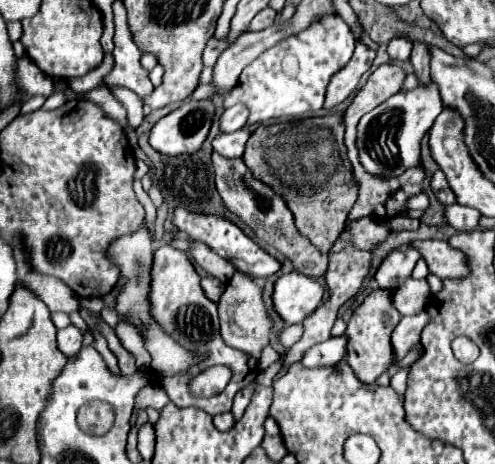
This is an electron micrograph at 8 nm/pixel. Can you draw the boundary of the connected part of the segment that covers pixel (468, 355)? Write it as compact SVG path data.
M458 337L458 339L454 339L452 349L454 349L456 357L458 357L462 363L472 363L472 361L478 357L478 349L476 349L476 345L472 345L472 341L468 341L466 337Z

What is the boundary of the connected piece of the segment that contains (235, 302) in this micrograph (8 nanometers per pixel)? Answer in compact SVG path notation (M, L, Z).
M234 273L234 277L226 283L226 291L222 293L218 301L218 315L220 315L220 325L222 325L222 339L236 347L246 351L252 357L260 357L262 347L268 345L268 331L270 331L270 321L266 317L266 309L262 303L262 289L254 285L252 277Z

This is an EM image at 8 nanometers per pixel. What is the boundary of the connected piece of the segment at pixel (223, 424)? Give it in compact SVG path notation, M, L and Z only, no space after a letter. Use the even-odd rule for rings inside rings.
M230 412L218 414L213 417L214 427L220 429L220 431L228 431L230 427L233 427L235 422L236 420Z

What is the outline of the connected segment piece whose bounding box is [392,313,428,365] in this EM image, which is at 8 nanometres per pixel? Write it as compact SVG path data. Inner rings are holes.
M420 313L414 317L402 317L402 321L392 331L392 355L394 355L392 365L402 361L412 349L412 345L420 343L420 331L424 329L426 323L428 323L426 313Z

